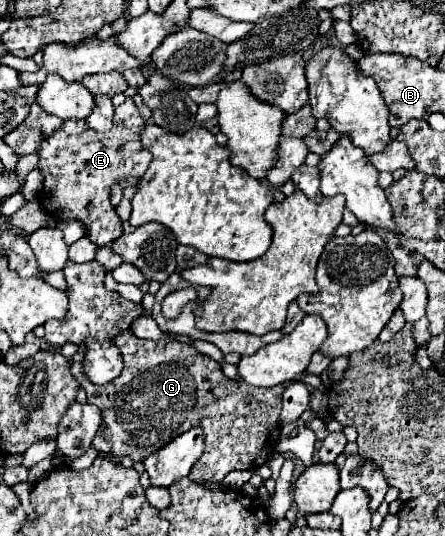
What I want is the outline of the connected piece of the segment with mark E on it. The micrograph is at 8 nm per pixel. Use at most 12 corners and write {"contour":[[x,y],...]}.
{"contour":[[131,98],[109,132],[65,120],[39,146],[37,200],[97,246],[121,234],[109,188],[143,176]]}

